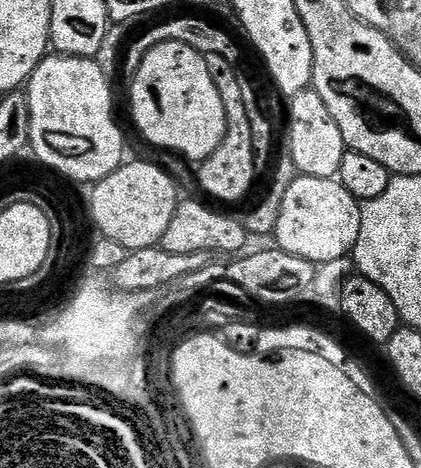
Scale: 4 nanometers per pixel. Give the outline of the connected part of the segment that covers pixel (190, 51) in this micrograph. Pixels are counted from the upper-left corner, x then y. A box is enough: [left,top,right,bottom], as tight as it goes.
[132,42,226,162]

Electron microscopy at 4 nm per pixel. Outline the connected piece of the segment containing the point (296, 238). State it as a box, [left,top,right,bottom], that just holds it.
[274,175,362,266]

